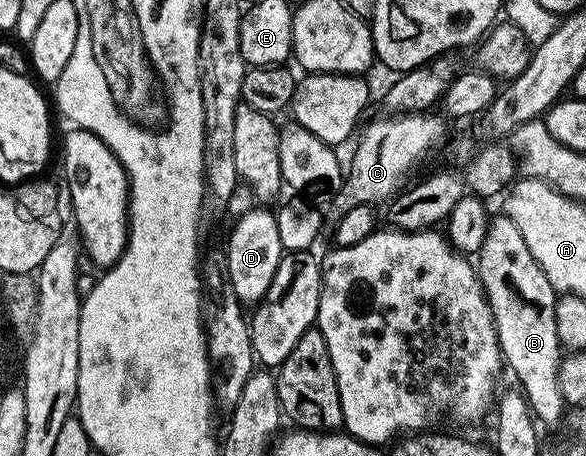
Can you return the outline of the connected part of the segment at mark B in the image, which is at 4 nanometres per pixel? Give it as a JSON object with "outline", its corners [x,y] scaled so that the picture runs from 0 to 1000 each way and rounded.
{"outline":[[[846,469],[831,493],[828,529],[814,553],[814,592],[824,640],[831,647],[834,678],[841,686],[841,704],[852,741],[852,763],[858,776],[858,794],[886,829],[884,846],[899,868],[906,906],[928,939],[952,939],[964,904],[961,864],[954,851],[954,798],[957,794],[957,759],[952,748],[949,697],[945,695],[949,634],[937,621],[937,610],[923,590],[923,581],[910,568],[908,555],[896,537],[889,509],[863,471]]]}

